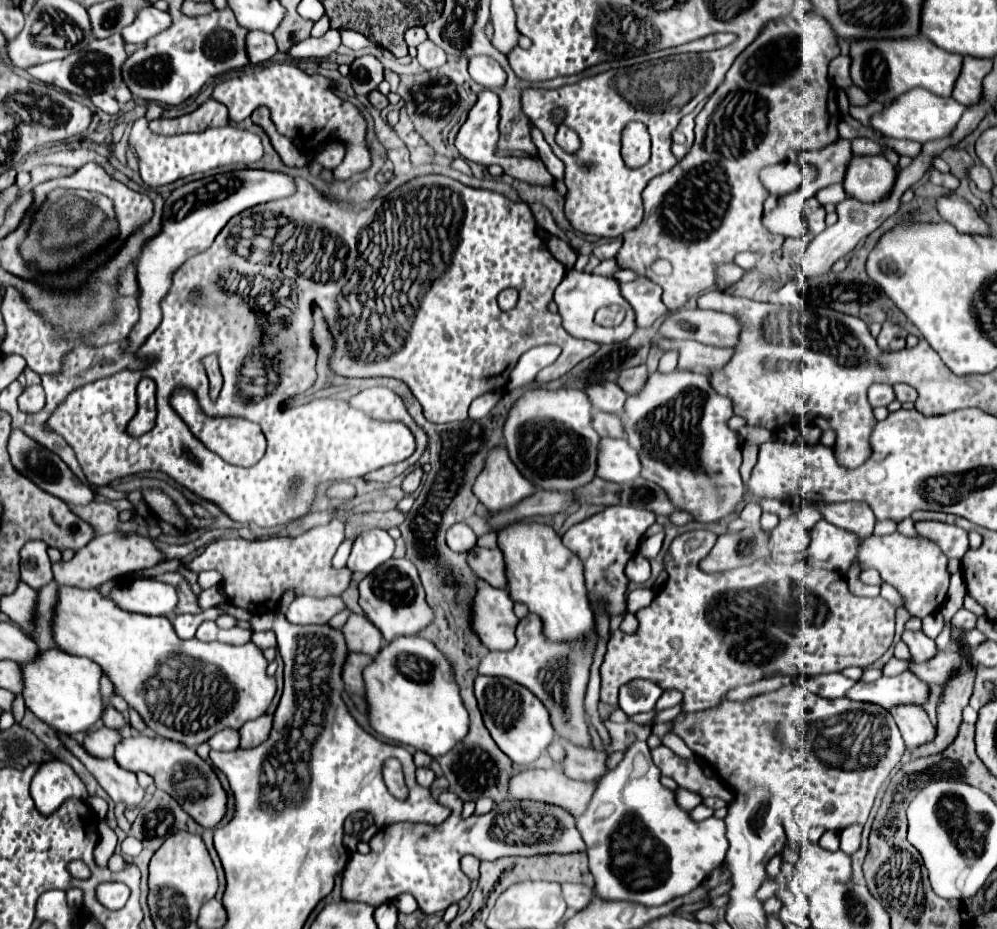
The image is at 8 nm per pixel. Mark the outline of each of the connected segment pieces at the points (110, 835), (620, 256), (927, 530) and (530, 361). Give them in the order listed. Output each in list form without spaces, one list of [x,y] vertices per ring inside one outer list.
[[[103,820],[99,824],[99,842],[97,842],[97,848],[95,848],[95,862],[99,866],[107,866],[107,860],[115,852],[115,846],[117,846],[117,834]]]
[[[807,12],[801,20],[797,20],[797,24],[793,24],[793,18],[781,18],[781,20],[775,20],[775,22],[767,24],[767,26],[763,28],[763,32],[757,36],[757,40],[771,40],[773,44],[775,44],[775,40],[779,40],[779,46],[783,46],[783,44],[787,44],[787,38],[789,38],[787,32],[795,32],[795,28],[797,28],[797,36],[799,36],[797,72],[793,72],[793,76],[787,76],[787,80],[779,80],[779,84],[765,84],[765,80],[757,80],[757,40],[755,40],[753,44],[749,44],[749,46],[737,56],[737,60],[733,62],[733,66],[729,68],[729,72],[727,72],[723,84],[713,92],[713,96],[707,100],[707,104],[703,106],[703,110],[697,114],[697,118],[695,118],[695,132],[697,132],[697,134],[695,134],[695,144],[693,144],[693,148],[689,150],[689,154],[677,164],[677,168],[681,170],[681,174],[675,174],[675,168],[673,168],[671,172],[661,174],[659,180],[651,180],[651,182],[645,186],[645,190],[643,190],[645,220],[641,222],[641,228],[633,228],[633,230],[629,230],[629,232],[623,234],[623,246],[621,246],[619,252],[615,254],[615,260],[617,260],[619,268],[629,268],[629,270],[637,272],[639,276],[645,276],[645,278],[649,278],[651,282],[659,284],[659,286],[663,288],[661,300],[663,300],[663,304],[665,304],[669,310],[679,310],[679,308],[683,308],[685,302],[687,302],[693,294],[697,296],[697,294],[701,294],[703,290],[711,288],[711,286],[715,284],[715,274],[713,274],[715,266],[717,266],[717,264],[723,264],[723,262],[733,262],[733,256],[735,256],[737,252],[747,252],[747,250],[751,250],[751,252],[761,252],[761,254],[765,254],[765,252],[775,252],[777,248],[781,248],[783,236],[771,234],[771,232],[765,230],[763,224],[761,224],[763,200],[769,196],[769,192],[767,192],[767,190],[763,188],[763,184],[757,180],[757,170],[763,168],[763,166],[769,166],[769,164],[785,162],[785,160],[789,160],[791,156],[797,156],[797,154],[803,152],[803,150],[821,150],[821,148],[829,146],[831,142],[835,142],[835,140],[839,138],[839,132],[837,132],[839,116],[835,116],[835,105],[837,105],[835,99],[836,87],[834,84],[831,84],[829,78],[827,78],[827,66],[829,66],[829,62],[831,62],[835,56],[839,56],[839,46],[837,46],[835,32],[833,32],[833,28],[829,26],[829,22],[827,22],[825,18],[821,18],[821,16],[813,14],[813,12]]]
[[[917,522],[915,530],[919,536],[933,540],[949,558],[963,558],[969,550],[967,532],[959,526],[949,526],[943,522]]]
[[[535,346],[535,348],[527,350],[527,352],[519,358],[517,366],[511,370],[507,388],[509,388],[509,390],[513,390],[513,388],[523,388],[525,384],[533,382],[535,376],[537,376],[543,368],[551,366],[551,364],[557,360],[557,356],[559,356],[559,350],[555,350],[553,346]]]

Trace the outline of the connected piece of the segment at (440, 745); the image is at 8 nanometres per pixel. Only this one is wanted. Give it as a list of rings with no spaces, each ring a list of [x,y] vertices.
[[[397,636],[393,642],[385,642],[381,654],[373,658],[373,664],[363,672],[365,680],[365,700],[369,704],[369,724],[371,728],[385,736],[387,740],[413,746],[415,750],[423,750],[429,756],[447,754],[469,730],[469,716],[459,696],[459,688],[455,684],[451,664],[447,658],[425,638],[419,636]]]

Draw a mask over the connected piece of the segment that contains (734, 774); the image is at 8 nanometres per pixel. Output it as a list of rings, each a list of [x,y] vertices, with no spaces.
[[[787,684],[779,690],[765,692],[743,702],[723,700],[709,710],[681,712],[673,718],[671,732],[677,734],[693,750],[693,754],[707,760],[717,776],[735,792],[747,792],[753,786],[767,786],[773,794],[779,795],[773,798],[784,806],[781,816],[787,838],[790,832],[809,829],[810,838],[815,843],[825,830],[839,832],[855,822],[865,824],[881,784],[905,752],[905,744],[893,716],[881,706],[853,702],[849,698],[827,700],[797,684]]]

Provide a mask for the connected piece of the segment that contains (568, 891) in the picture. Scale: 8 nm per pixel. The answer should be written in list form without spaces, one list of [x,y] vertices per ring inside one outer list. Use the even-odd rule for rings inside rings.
[[[561,884],[561,888],[563,888],[563,896],[565,896],[567,906],[573,910],[583,910],[593,896],[593,890],[583,884]]]

